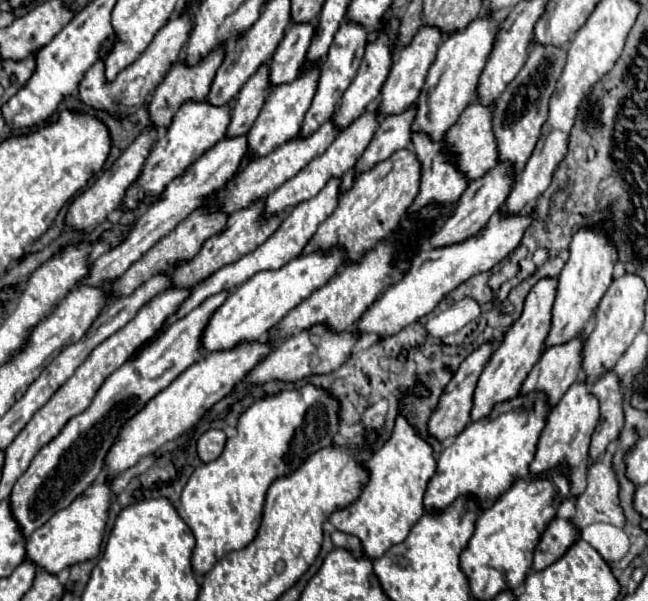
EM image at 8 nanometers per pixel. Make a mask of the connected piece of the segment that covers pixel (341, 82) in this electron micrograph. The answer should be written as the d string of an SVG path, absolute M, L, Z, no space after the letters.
M343 21L339 31L337 31L337 35L335 35L335 41L329 47L327 57L321 63L317 91L315 91L315 97L313 97L313 103L311 103L309 111L305 113L305 119L303 119L303 125L301 125L301 131L299 131L301 137L313 135L313 131L317 131L317 127L321 127L325 121L331 119L341 95L345 93L345 89L353 81L353 77L357 75L357 67L361 63L361 55L365 53L365 47L367 47L367 31L365 31L365 27Z

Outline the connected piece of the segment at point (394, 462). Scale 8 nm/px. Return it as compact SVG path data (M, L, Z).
M397 417L391 439L367 459L369 483L363 487L363 493L353 505L335 511L329 517L331 525L341 533L359 537L363 555L369 559L381 557L391 545L405 541L417 519L425 515L423 493L435 467L437 461L431 445L417 435L407 417Z

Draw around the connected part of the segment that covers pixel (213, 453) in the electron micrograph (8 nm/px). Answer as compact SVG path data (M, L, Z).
M209 429L209 431L205 431L205 433L199 437L199 441L197 441L197 453L199 453L201 461L203 461L203 463L215 461L215 459L221 455L221 451L223 451L225 441L227 441L227 437L225 437L223 431L219 431L219 429Z

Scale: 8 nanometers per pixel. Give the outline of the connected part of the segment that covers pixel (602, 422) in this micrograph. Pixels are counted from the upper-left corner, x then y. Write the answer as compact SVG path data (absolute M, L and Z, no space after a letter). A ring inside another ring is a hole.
M613 371L605 373L597 383L589 385L589 393L599 399L599 425L589 445L589 459L595 461L623 429L623 395L619 389L619 379Z

